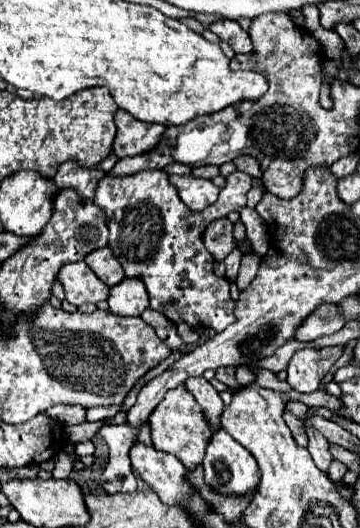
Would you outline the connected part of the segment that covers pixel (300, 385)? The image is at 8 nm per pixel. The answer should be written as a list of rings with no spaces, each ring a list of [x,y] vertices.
[[[341,347],[299,349],[289,361],[287,383],[301,393],[317,391],[327,369],[331,369],[331,365],[339,357],[341,357]]]

